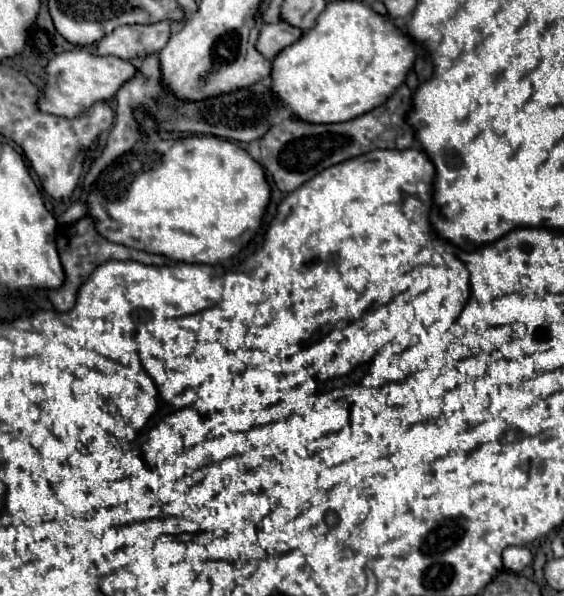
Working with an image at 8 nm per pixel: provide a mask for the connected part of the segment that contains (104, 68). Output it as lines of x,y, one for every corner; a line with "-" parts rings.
72,50
54,56
48,62
46,72
48,72
48,82
44,88
44,100
40,102
40,110
64,118
76,118
96,102
112,100
120,90
120,86
132,80
138,70
136,66
120,58
94,56
86,50

